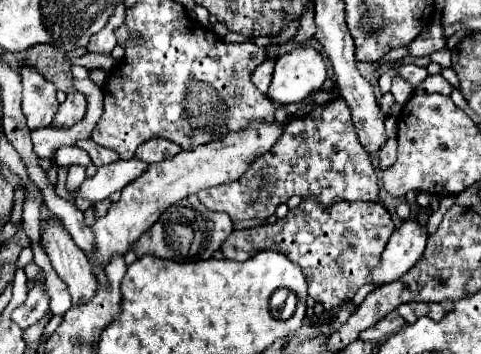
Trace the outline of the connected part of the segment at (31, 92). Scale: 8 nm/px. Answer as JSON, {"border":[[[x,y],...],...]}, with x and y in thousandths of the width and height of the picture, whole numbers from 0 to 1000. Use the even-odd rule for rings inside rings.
{"border":[[[60,184],[44,189],[44,223],[48,223],[48,325],[56,331],[56,359],[85,364],[106,353],[123,302],[119,246]]]}

